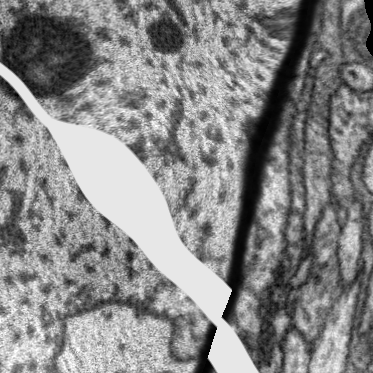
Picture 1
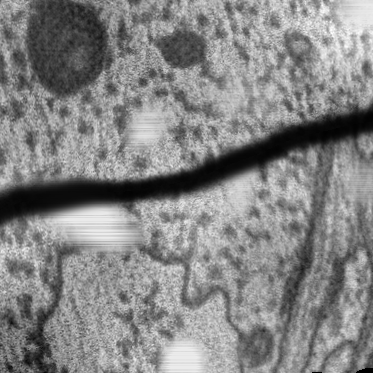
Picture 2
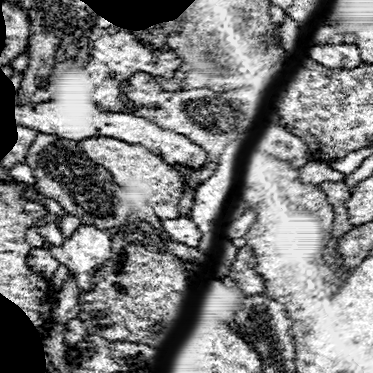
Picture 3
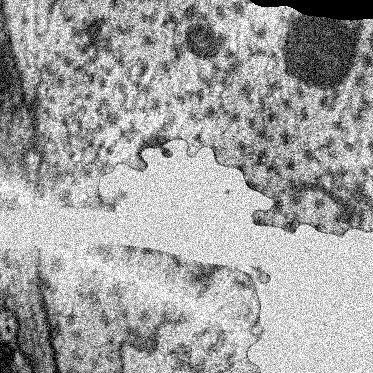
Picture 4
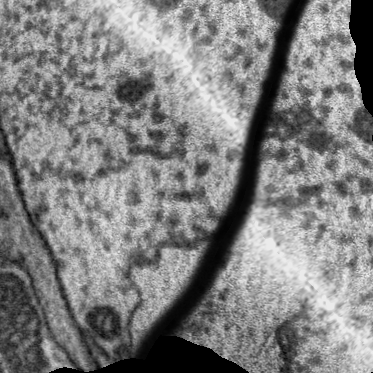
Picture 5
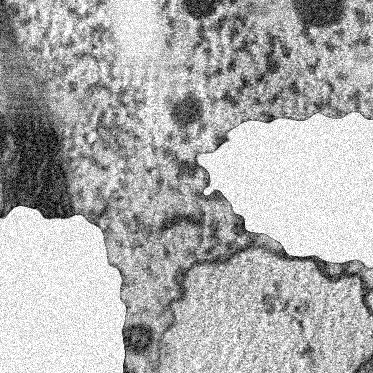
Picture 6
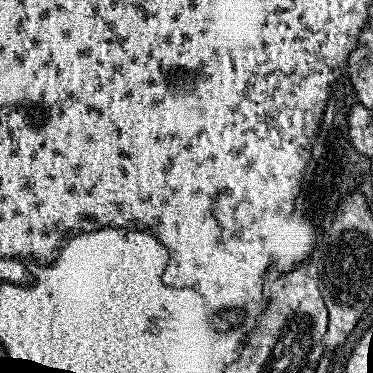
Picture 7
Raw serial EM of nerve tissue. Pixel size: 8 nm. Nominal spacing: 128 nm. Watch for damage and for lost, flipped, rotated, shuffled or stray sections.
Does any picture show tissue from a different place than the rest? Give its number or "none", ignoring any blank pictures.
3

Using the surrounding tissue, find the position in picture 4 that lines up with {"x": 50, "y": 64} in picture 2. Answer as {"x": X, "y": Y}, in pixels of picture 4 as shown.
{"x": 334, "y": 75}

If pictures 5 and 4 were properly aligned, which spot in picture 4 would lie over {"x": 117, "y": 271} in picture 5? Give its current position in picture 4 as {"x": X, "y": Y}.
{"x": 107, "y": 339}

